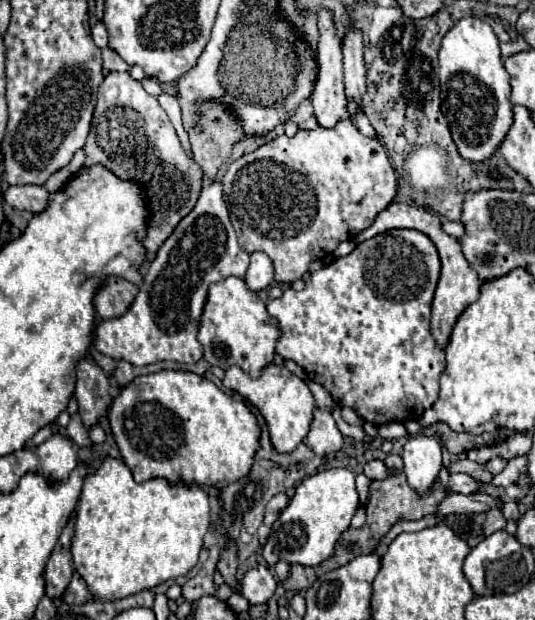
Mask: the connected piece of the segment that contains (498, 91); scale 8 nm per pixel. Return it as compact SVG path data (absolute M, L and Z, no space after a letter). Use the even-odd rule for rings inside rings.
M466 16L442 38L440 52L440 94L442 112L450 122L452 138L464 160L482 162L490 158L512 124L510 74L500 58L500 42L488 22Z

